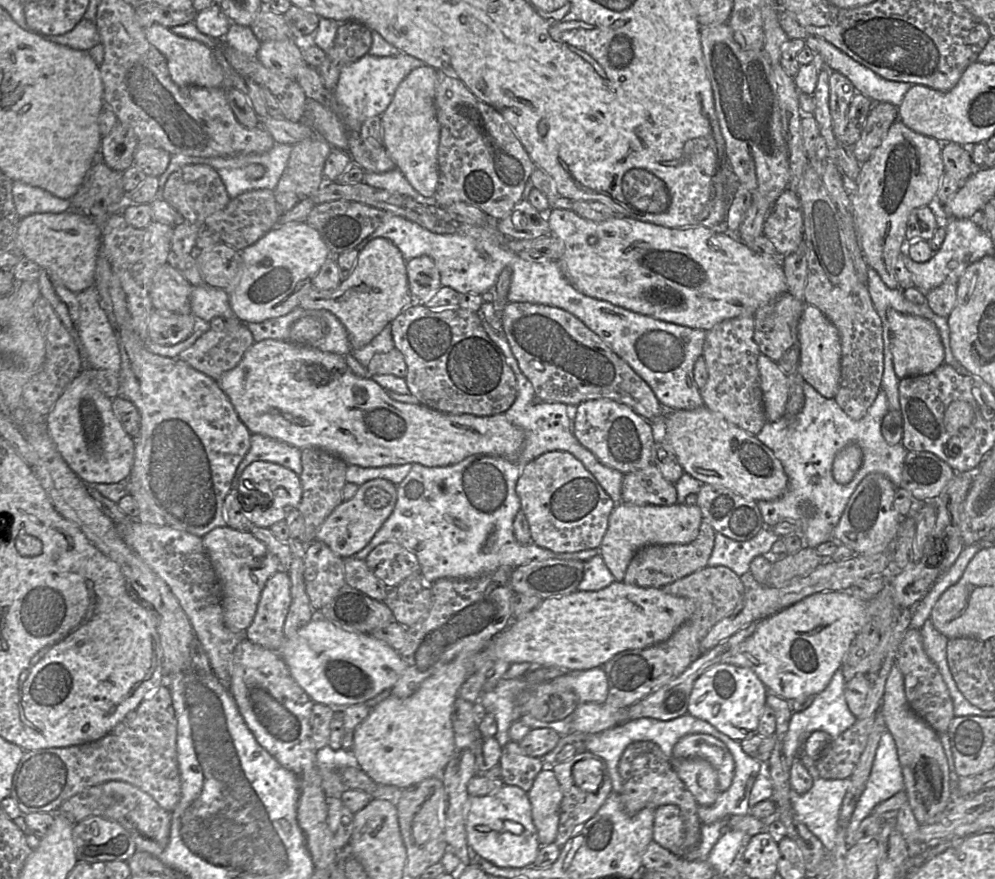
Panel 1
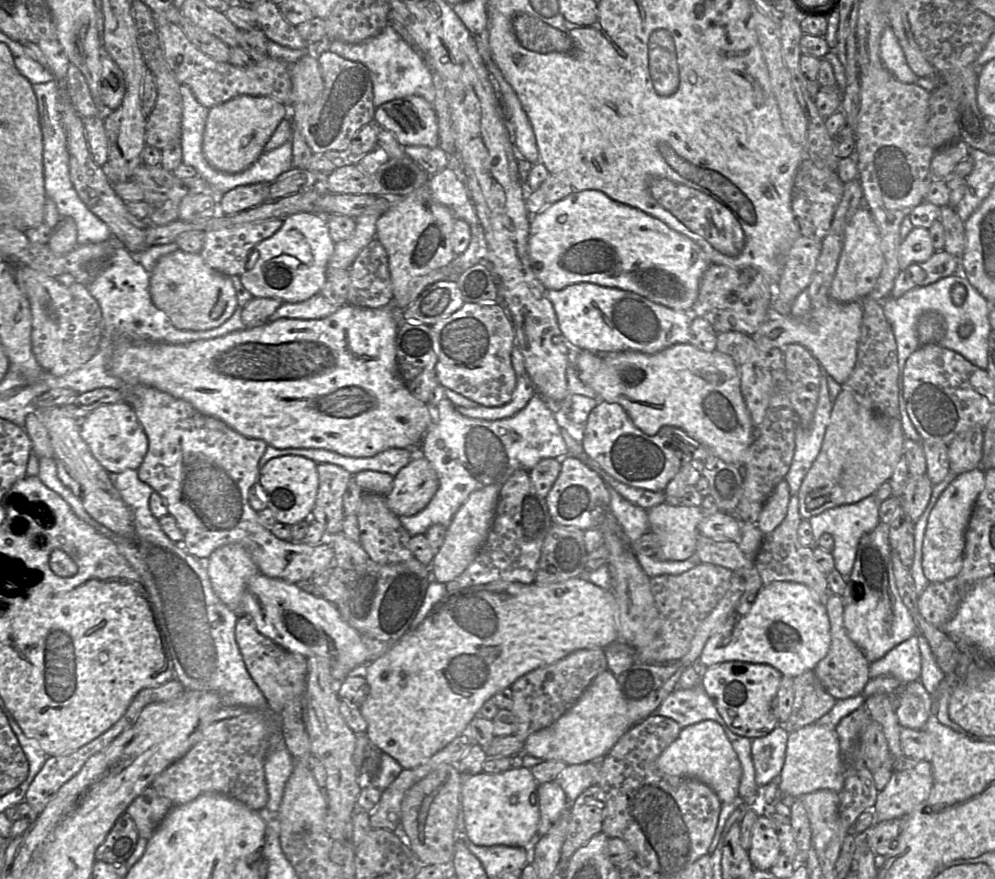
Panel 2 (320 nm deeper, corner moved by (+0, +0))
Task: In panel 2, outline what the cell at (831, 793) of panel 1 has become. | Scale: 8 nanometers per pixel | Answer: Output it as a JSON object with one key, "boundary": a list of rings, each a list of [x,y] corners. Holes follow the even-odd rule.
{"boundary":[[[919,680],[903,685],[895,696],[895,712],[901,727],[921,730],[932,713],[932,696]]]}

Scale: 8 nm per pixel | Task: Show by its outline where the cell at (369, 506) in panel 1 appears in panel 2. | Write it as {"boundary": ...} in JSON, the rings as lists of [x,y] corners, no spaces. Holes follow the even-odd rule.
{"boundary":[[[416,455],[394,477],[392,489],[385,495],[388,508],[399,518],[423,510],[439,487],[436,471],[423,456]]]}

